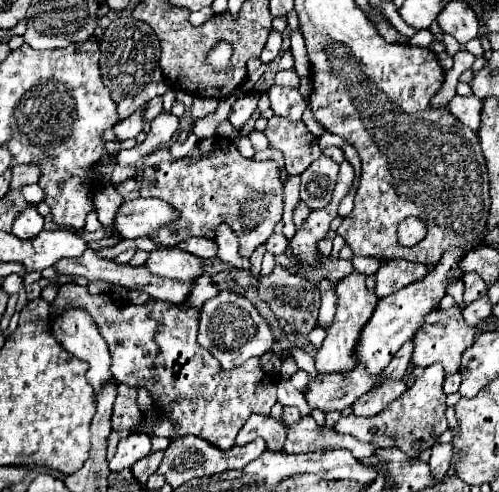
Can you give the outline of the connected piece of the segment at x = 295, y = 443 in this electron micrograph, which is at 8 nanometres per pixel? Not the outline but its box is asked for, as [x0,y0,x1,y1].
[284,416,378,464]

